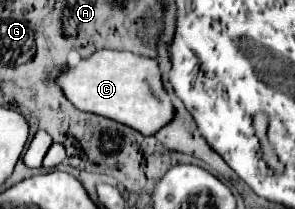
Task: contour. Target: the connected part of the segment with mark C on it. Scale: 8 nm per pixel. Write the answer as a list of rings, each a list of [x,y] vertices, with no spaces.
[[[99,50],[87,58],[81,58],[79,64],[59,66],[55,84],[77,110],[123,122],[145,136],[155,134],[173,118],[173,106],[161,84],[161,74],[153,58],[119,50]]]

